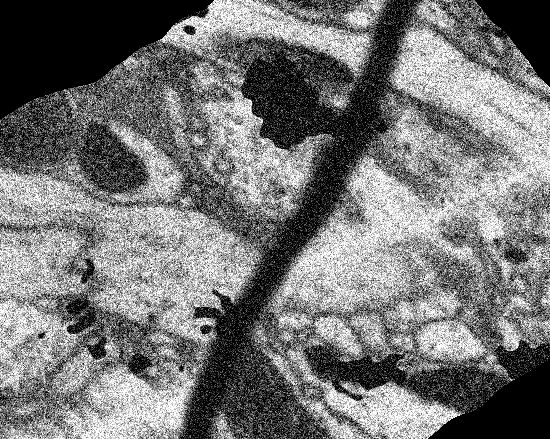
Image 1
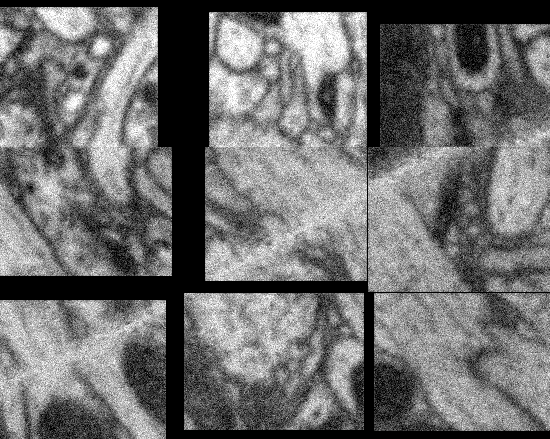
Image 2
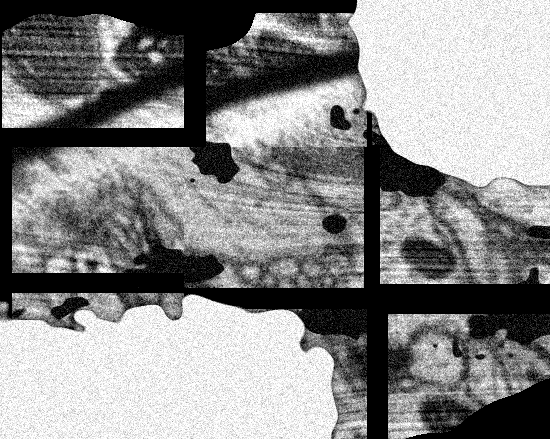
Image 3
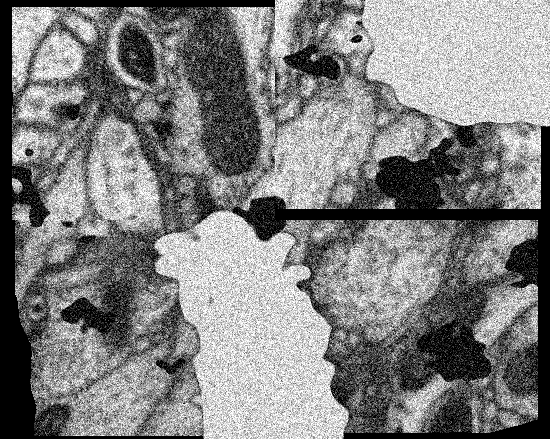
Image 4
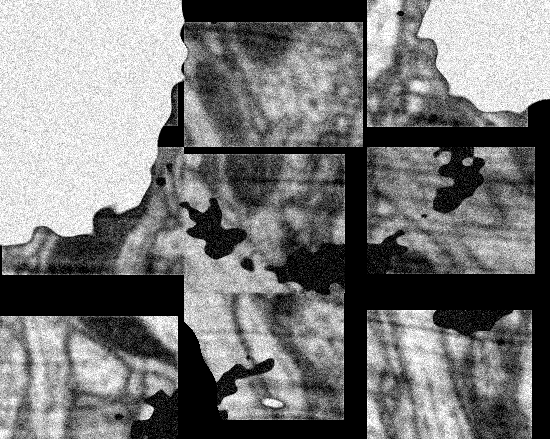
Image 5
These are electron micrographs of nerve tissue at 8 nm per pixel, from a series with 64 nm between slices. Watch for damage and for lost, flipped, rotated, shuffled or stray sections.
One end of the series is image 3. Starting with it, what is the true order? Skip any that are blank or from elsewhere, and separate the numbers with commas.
3, 4, 2, 1, 5

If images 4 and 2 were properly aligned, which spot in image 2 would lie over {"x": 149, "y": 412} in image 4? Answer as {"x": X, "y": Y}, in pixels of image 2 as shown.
{"x": 531, "y": 406}

